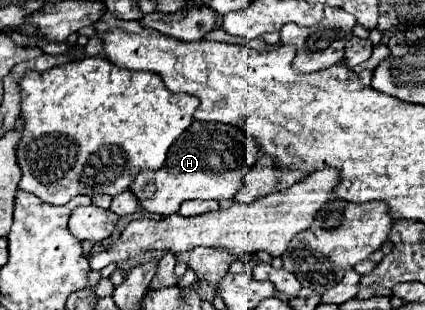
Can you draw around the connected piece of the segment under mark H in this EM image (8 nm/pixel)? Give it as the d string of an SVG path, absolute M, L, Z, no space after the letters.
M192 122L190 128L186 128L184 134L170 146L166 164L156 172L142 170L130 186L130 192L136 196L136 200L146 212L166 218L176 214L180 204L186 200L234 198L240 186L240 178L248 174L248 170L256 164L258 158L260 152L256 150L256 144L252 144L252 138L240 134L240 130L236 130L234 126Z

